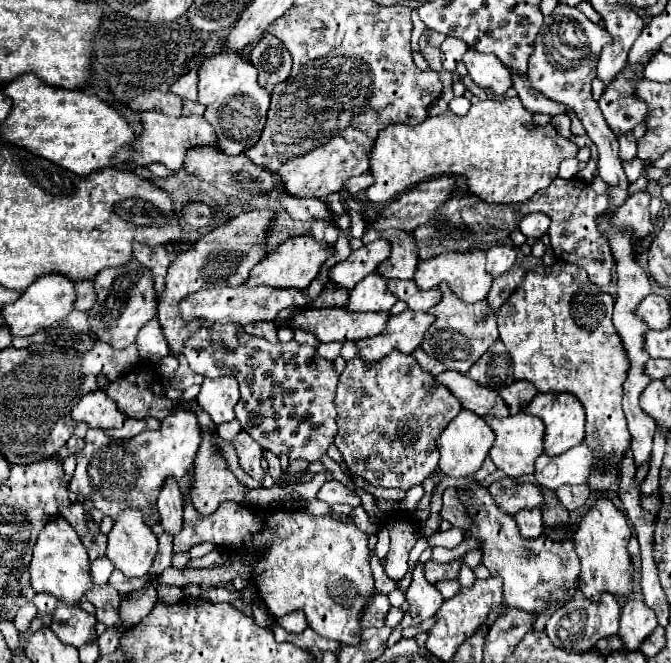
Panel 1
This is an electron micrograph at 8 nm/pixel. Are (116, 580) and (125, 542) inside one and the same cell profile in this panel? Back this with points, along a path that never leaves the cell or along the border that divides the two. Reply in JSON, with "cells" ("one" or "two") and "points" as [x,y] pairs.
{"cells":"two","points":[[115,569],[120,570],[120,572],[122,572],[124,576],[134,579],[140,579],[141,577],[148,576]]}

